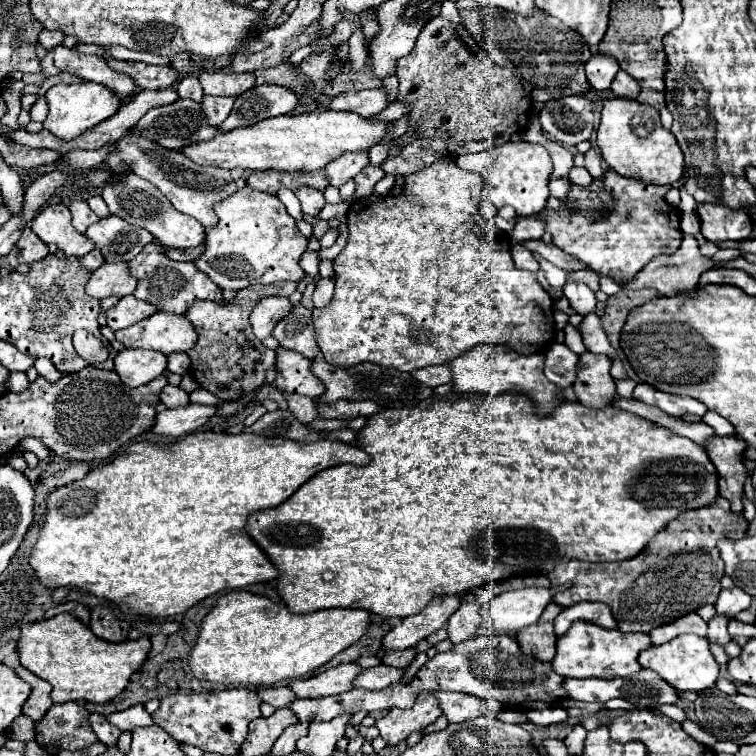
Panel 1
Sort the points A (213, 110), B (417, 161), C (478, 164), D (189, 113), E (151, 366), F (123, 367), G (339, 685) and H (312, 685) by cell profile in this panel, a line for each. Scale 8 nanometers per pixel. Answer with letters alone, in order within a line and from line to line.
A
B
C
D
E F
G H

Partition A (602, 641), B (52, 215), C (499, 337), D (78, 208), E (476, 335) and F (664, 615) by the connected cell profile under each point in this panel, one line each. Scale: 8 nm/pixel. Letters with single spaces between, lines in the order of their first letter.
A
B
C E
D
F

